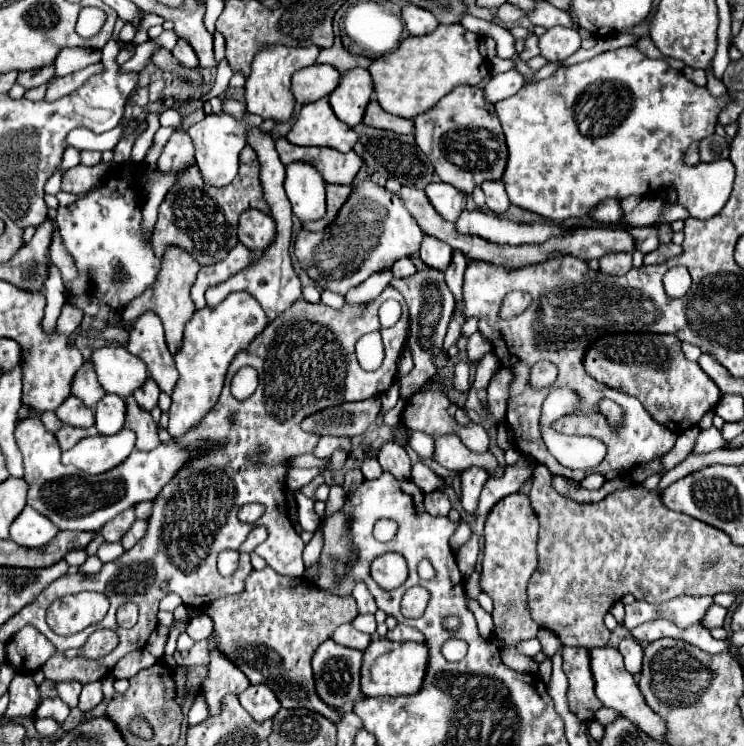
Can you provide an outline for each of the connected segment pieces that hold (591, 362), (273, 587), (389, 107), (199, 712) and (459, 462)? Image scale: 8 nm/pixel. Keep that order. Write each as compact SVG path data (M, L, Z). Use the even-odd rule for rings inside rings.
M609 334L597 340L585 354L585 370L601 384L627 392L643 402L645 410L675 434L697 426L705 412L721 398L717 384L681 352L673 334Z
M265 566L249 574L241 594L217 598L205 612L213 620L213 646L235 662L251 684L267 684L283 708L309 708L333 722L339 720L339 710L321 702L315 692L311 656L335 628L353 622L357 616L353 596L329 594L305 578L285 578Z
M461 24L437 26L433 34L405 38L397 50L383 54L369 66L377 102L389 114L413 118L433 108L453 88L481 84L489 74L489 66L477 50L479 44L481 38Z
M197 700L197 702L193 702L193 706L191 706L189 714L187 714L187 724L193 726L197 722L203 722L207 716L209 716L207 714L207 706L203 704L203 700Z
M443 434L441 438L435 438L433 460L455 472L463 472L469 466L481 466L484 470L490 469L492 477L500 478L505 473L505 468L499 465L490 451L475 454L455 434Z

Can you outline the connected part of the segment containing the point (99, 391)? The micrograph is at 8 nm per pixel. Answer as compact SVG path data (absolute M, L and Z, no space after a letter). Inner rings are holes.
M85 362L81 366L81 370L77 370L77 374L73 378L73 390L71 390L71 394L75 398L81 398L81 402L87 408L93 408L103 398L105 390L99 386L91 362Z

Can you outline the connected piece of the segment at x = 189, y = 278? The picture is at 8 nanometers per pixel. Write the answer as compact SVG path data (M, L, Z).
M177 246L165 250L165 254L161 258L161 274L157 276L157 282L149 290L145 290L145 294L141 294L141 298L135 298L125 308L123 318L127 322L127 328L129 328L131 320L137 318L137 314L141 316L145 310L153 310L161 318L163 328L165 328L167 346L175 354L181 348L183 326L185 326L185 322L193 314L193 302L189 298L189 290L191 290L191 286L193 286L195 276L197 276L199 270L201 270L201 266L197 266L197 262L193 262L193 258L189 258L189 254L185 254L185 250L177 250Z

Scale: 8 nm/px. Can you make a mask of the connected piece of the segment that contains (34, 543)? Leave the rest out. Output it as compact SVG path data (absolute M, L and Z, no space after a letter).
M25 506L9 528L11 540L21 546L27 546L27 548L45 546L47 542L53 540L53 536L57 532L59 532L59 528L53 522L49 522L49 518L45 518L37 510L33 510L31 506Z

